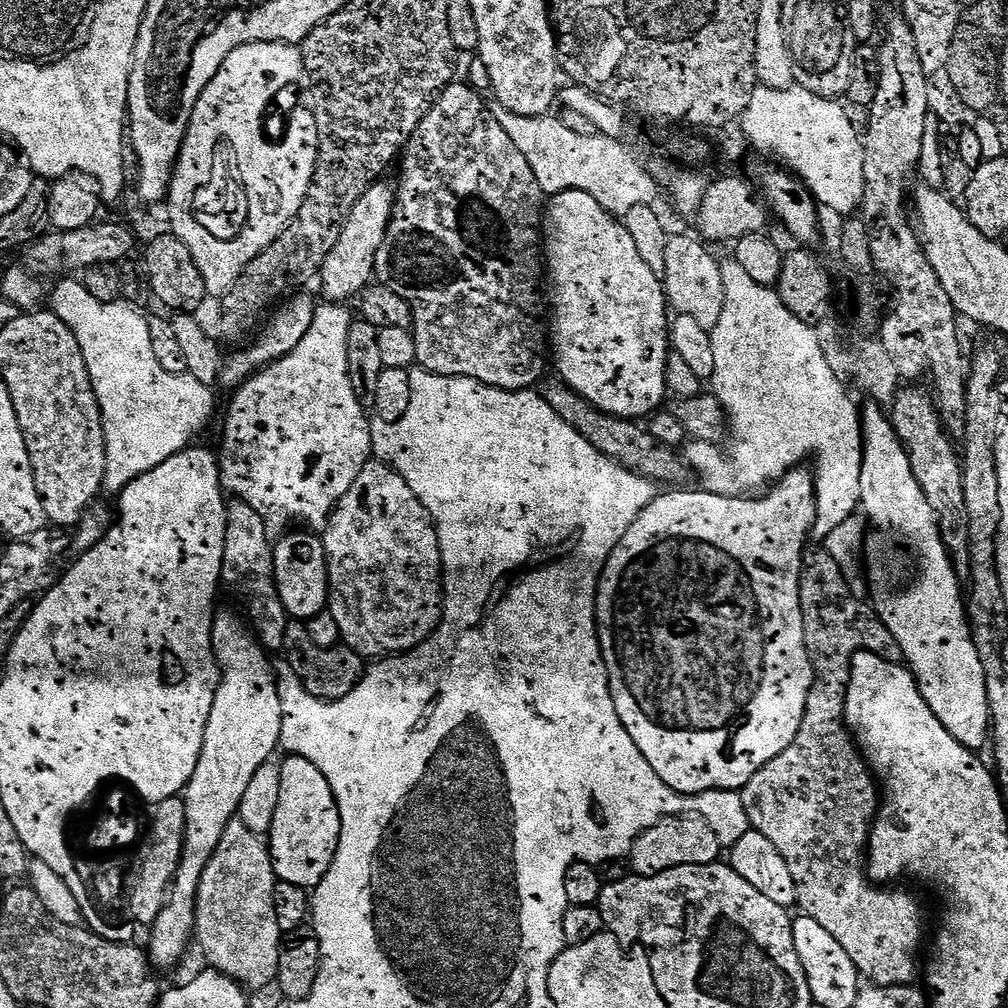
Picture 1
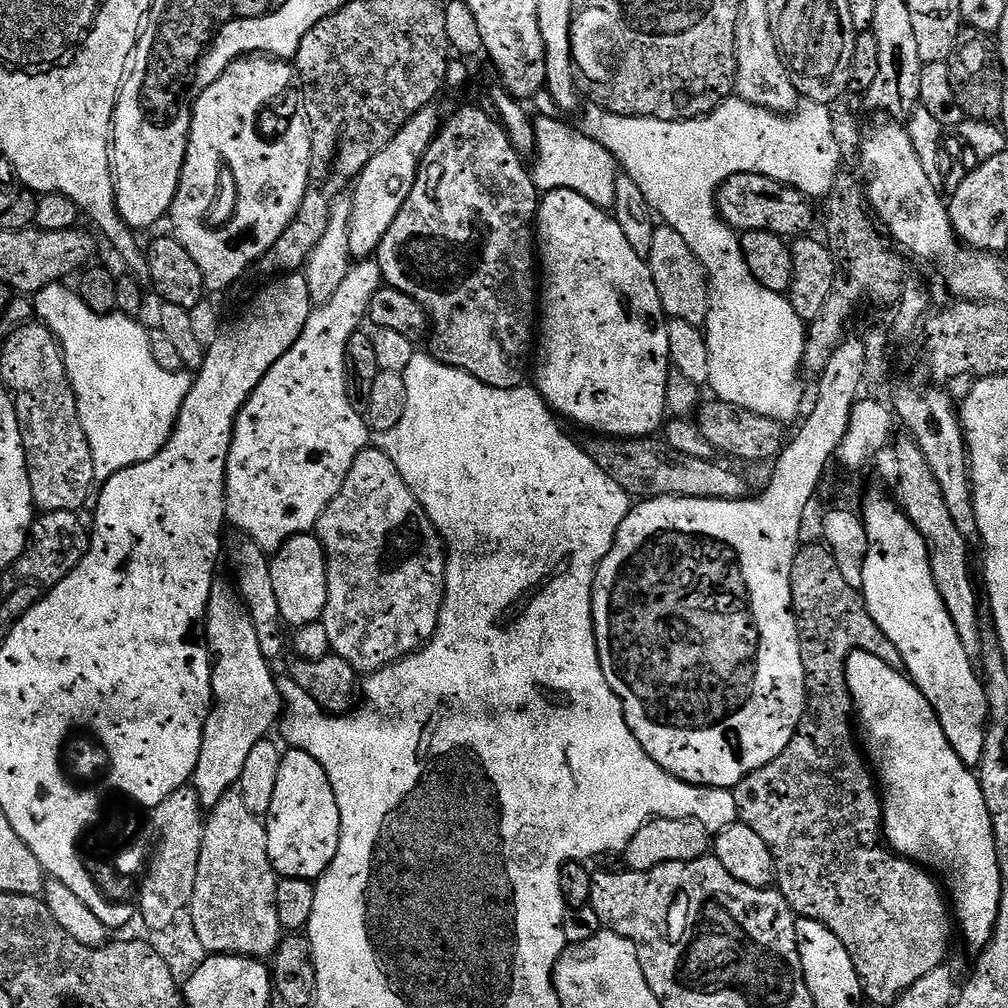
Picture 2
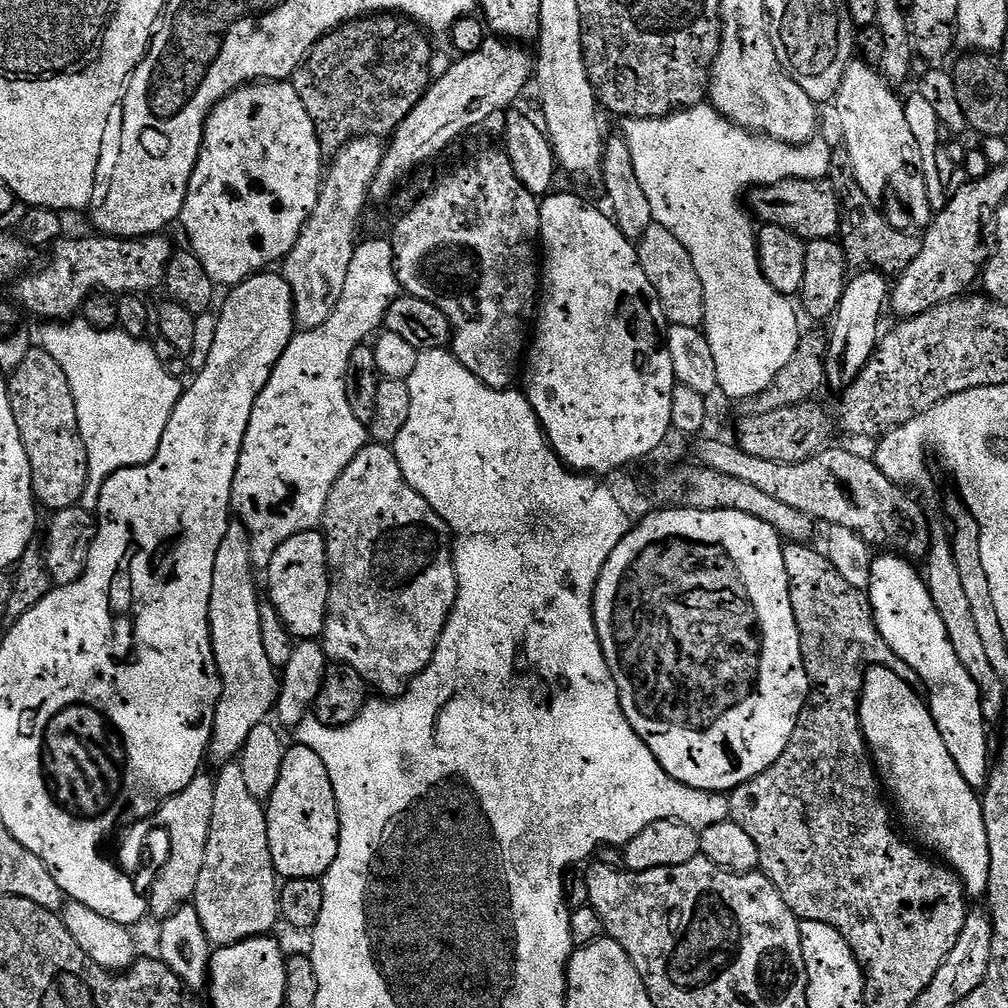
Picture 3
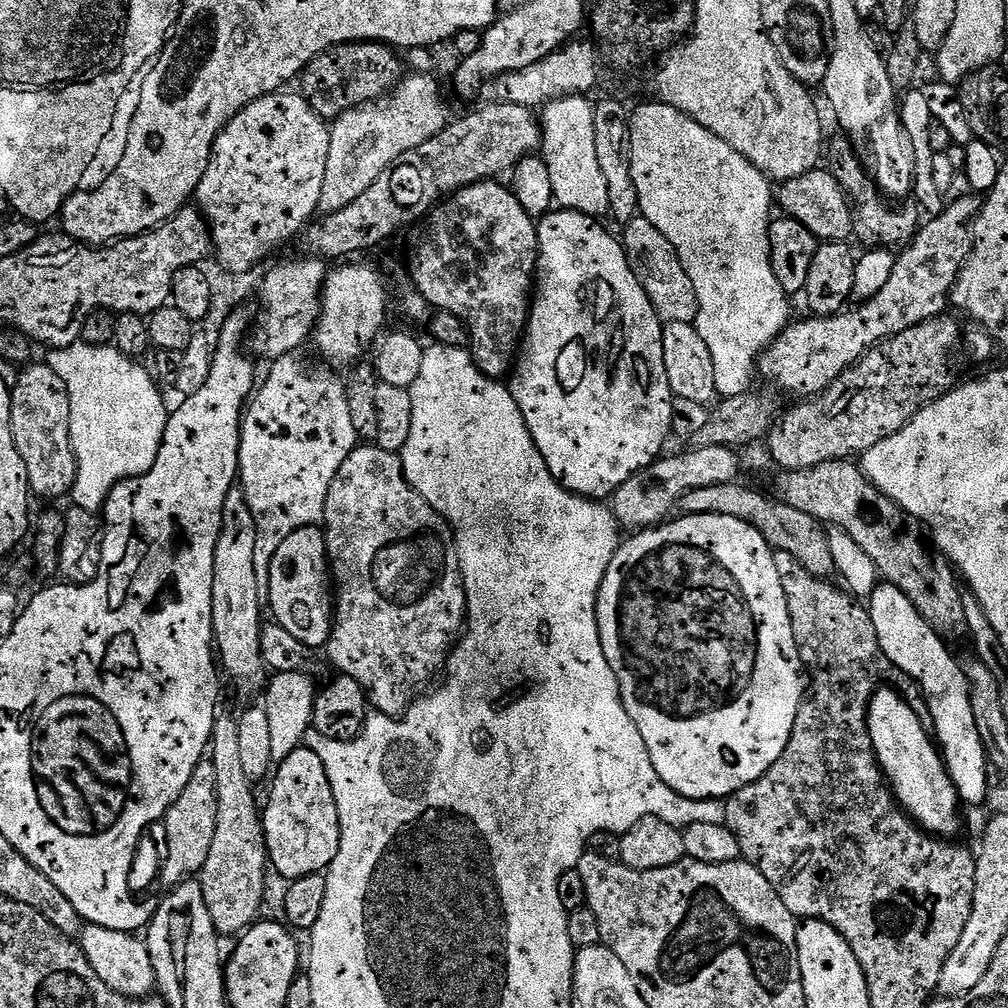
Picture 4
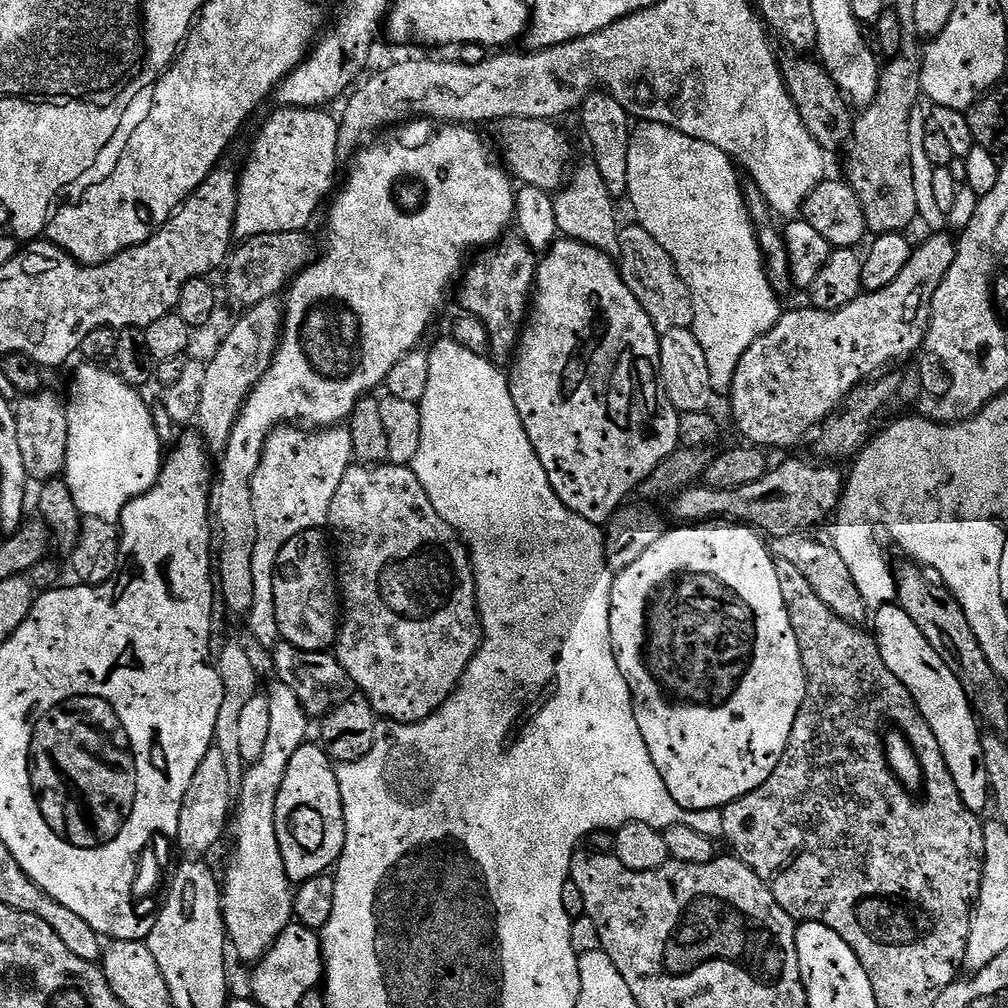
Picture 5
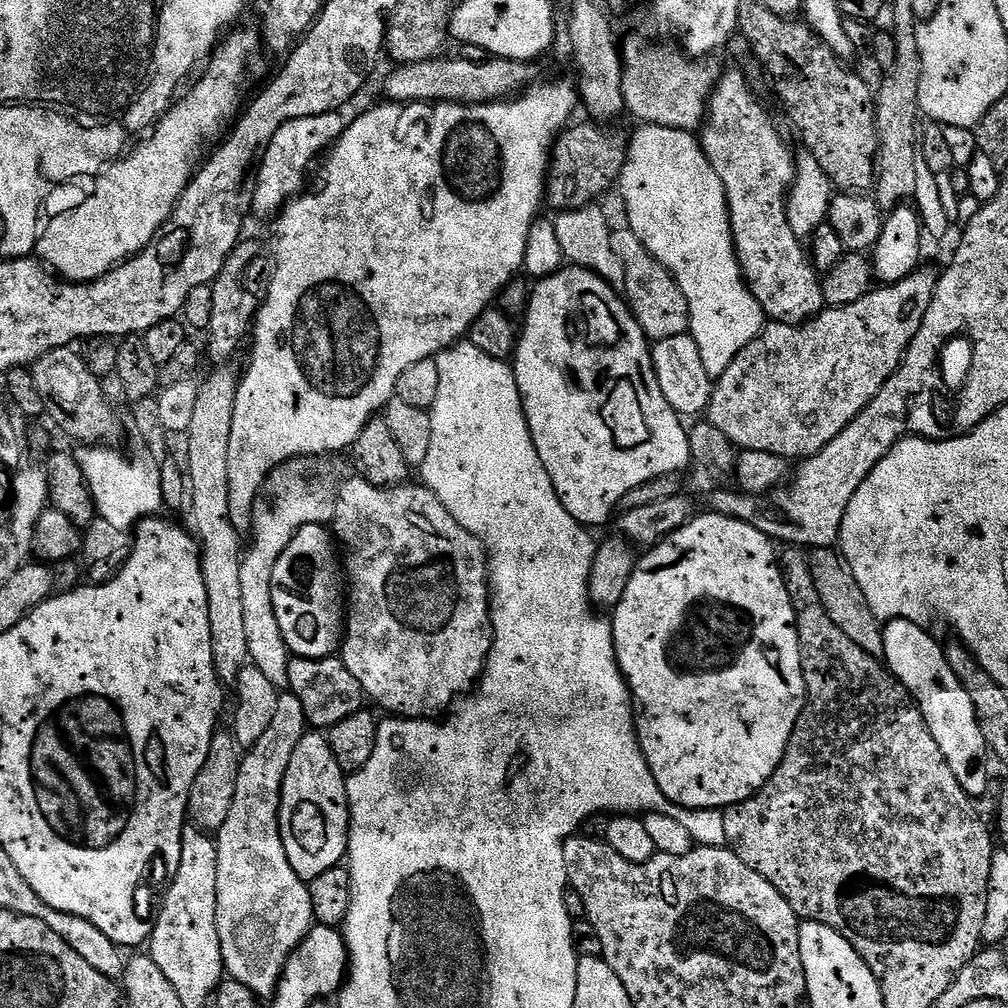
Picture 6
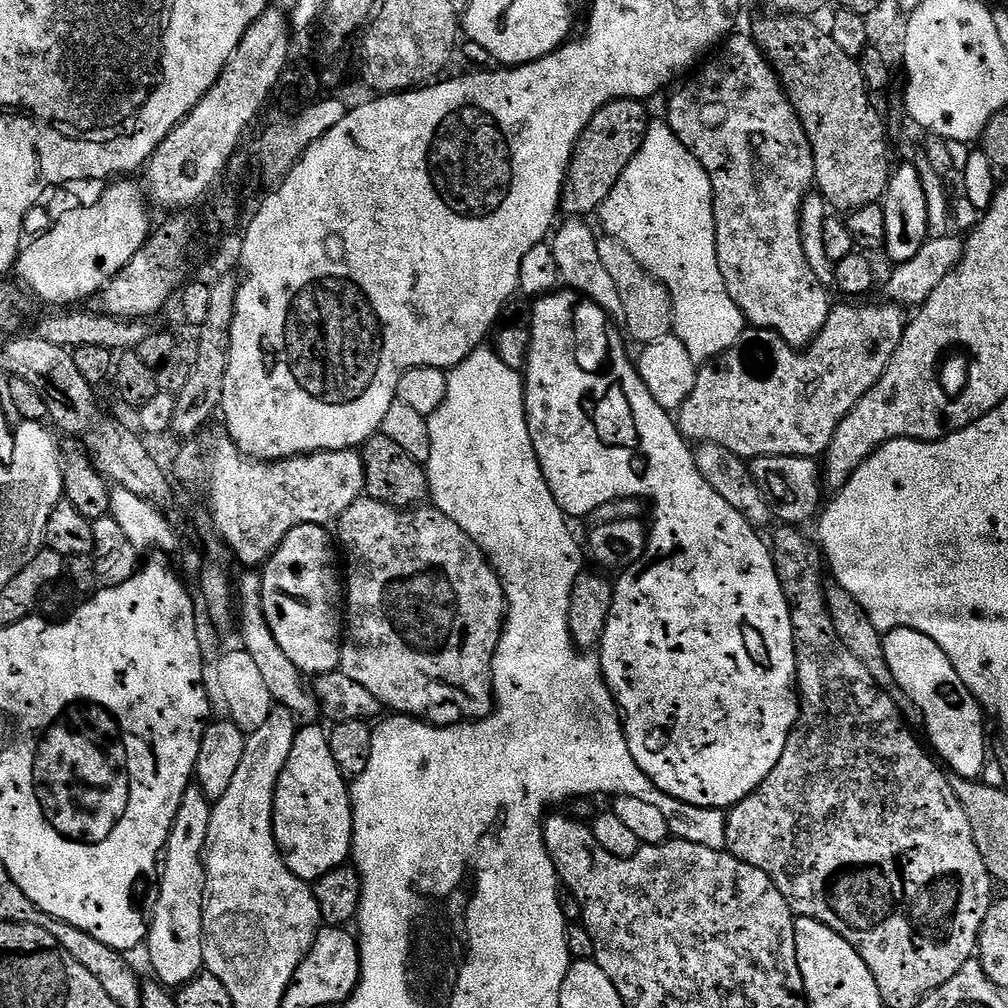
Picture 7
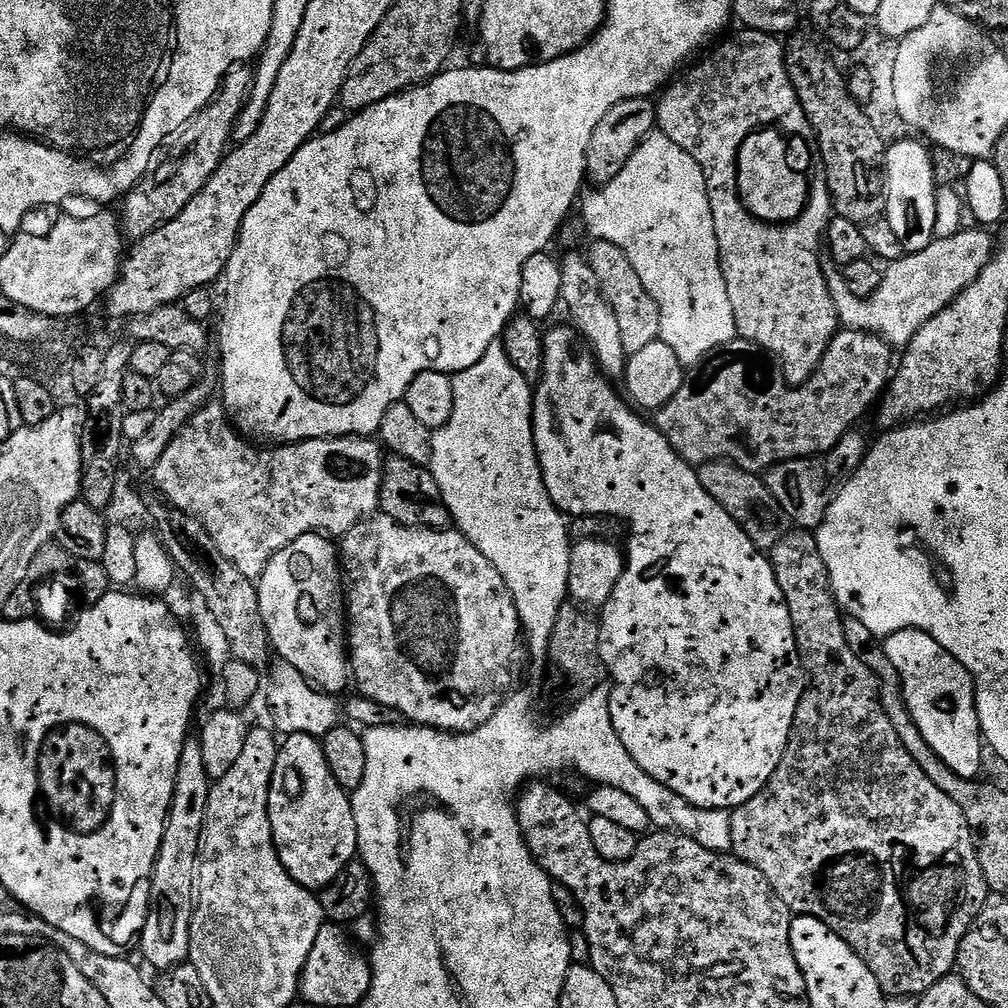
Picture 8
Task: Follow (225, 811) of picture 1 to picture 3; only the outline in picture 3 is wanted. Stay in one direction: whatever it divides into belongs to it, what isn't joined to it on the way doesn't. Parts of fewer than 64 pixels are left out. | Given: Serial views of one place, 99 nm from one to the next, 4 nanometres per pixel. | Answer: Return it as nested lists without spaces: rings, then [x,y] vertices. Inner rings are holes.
[[[239,522],[229,523],[226,538],[218,546],[218,555],[214,558],[214,586],[210,586],[210,606],[208,621],[212,627],[212,653],[216,659],[216,668],[220,672],[220,701],[216,707],[216,717],[212,727],[210,745],[211,759],[223,766],[235,761],[246,746],[246,738],[254,731],[254,726],[265,723],[273,715],[278,695],[278,669],[266,658],[262,646],[262,628],[260,626],[260,605],[262,596],[256,593],[257,573],[252,566],[252,539],[246,526]]]

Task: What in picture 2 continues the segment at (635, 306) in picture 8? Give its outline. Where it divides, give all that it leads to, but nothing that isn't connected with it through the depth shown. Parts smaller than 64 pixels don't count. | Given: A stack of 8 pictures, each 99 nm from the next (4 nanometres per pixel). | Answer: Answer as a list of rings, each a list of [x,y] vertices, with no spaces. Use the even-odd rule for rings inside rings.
[[[657,226],[654,240],[650,242],[650,254],[646,259],[654,278],[654,286],[658,286],[658,298],[662,298],[664,315],[697,326],[707,325],[708,273],[690,250],[690,246],[686,246],[682,234],[667,226]]]

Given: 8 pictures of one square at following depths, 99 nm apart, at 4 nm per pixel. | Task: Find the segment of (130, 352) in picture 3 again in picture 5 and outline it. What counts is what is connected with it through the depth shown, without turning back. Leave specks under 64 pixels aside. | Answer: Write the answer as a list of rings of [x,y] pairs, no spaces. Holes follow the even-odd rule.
[[[96,362],[81,363],[81,367],[74,376],[74,384],[72,386],[72,396],[68,401],[65,412],[67,414],[67,450],[66,462],[64,463],[63,479],[69,486],[70,494],[73,495],[74,506],[77,507],[81,517],[93,516],[94,518],[102,518],[102,522],[110,522],[115,525],[120,518],[120,512],[124,509],[128,501],[133,496],[139,496],[140,493],[148,491],[153,484],[156,483],[157,477],[160,476],[162,467],[162,452],[160,456],[160,432],[156,429],[156,420],[152,417],[152,412],[148,409],[148,404],[139,396],[137,389],[133,385],[127,384],[115,371],[106,369]]]

